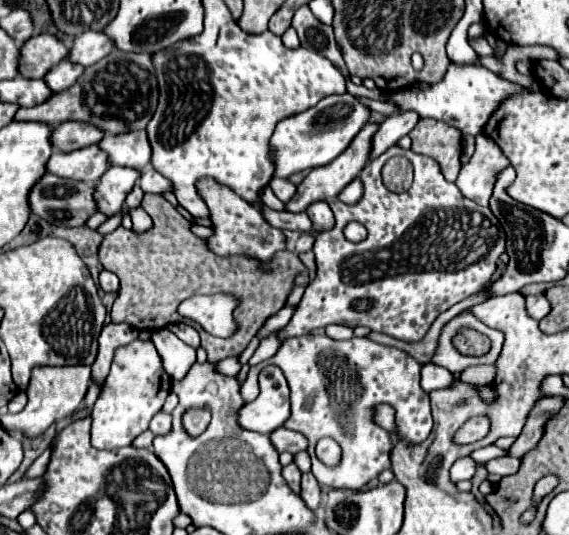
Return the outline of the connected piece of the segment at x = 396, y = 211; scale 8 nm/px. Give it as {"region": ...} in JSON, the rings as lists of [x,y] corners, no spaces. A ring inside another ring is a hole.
{"region":[[[391,146],[389,152],[381,154],[377,160],[369,162],[363,168],[361,180],[365,186],[365,194],[357,204],[345,204],[341,200],[329,202],[335,214],[335,226],[315,236],[313,254],[317,260],[317,276],[307,286],[289,324],[279,330],[277,336],[281,342],[293,336],[309,334],[329,324],[345,324],[353,328],[353,320],[355,326],[367,326],[397,340],[419,342],[441,312],[449,310],[453,304],[465,300],[467,296],[481,292],[495,274],[497,258],[505,252],[505,232],[501,224],[489,208],[473,204],[473,200],[461,196],[461,190],[443,178],[439,164],[433,158],[415,154],[411,150],[401,150],[399,146]],[[393,156],[407,156],[415,168],[413,186],[403,194],[387,190],[381,182],[381,168]],[[353,220],[361,222],[367,228],[367,238],[363,242],[349,242],[343,236],[343,228]],[[355,298],[371,298],[373,308],[367,312],[355,312],[351,308],[351,302]]]}

